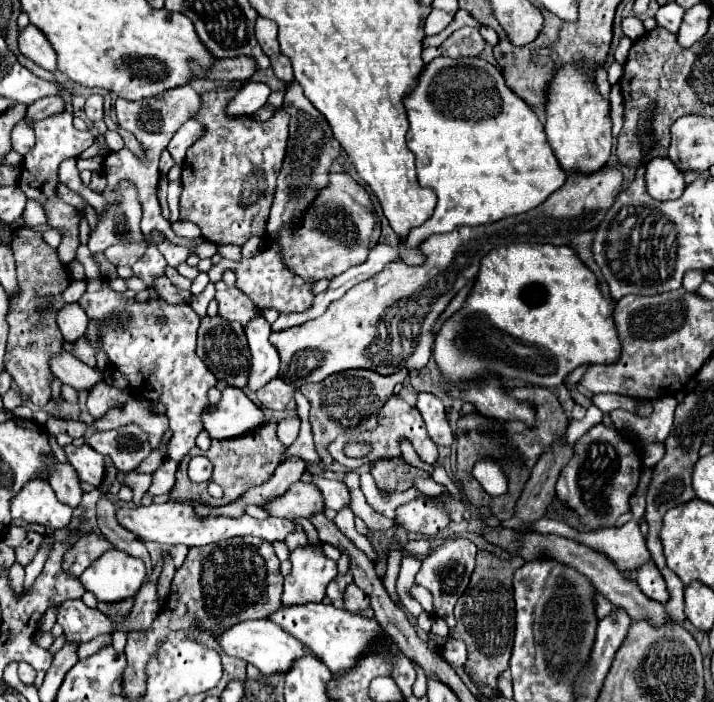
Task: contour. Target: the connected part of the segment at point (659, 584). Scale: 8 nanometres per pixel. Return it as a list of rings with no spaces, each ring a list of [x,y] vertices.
[[[649,560],[649,562],[641,564],[641,568],[637,568],[635,582],[641,588],[641,592],[645,596],[649,596],[651,600],[657,600],[657,602],[667,602],[669,600],[669,592],[665,588],[665,580],[659,574],[659,570],[657,570],[653,560]]]

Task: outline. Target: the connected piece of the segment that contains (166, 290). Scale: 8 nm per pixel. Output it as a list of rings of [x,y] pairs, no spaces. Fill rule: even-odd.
[[[160,276],[155,280],[155,287],[159,288],[161,296],[165,298],[167,304],[189,304],[193,294],[187,290],[177,290],[165,276]]]

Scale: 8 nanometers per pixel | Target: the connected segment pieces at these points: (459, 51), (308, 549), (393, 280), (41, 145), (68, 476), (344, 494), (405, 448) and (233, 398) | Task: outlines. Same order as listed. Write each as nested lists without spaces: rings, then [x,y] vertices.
[[[461,28],[453,32],[439,48],[425,48],[421,58],[423,62],[431,62],[435,56],[469,56],[469,54],[481,54],[483,50],[483,38],[477,28]]]
[[[307,520],[303,524],[307,532],[307,546],[299,546],[291,552],[293,570],[285,578],[283,604],[319,602],[325,596],[325,586],[337,576],[337,562],[323,554],[323,542],[319,540],[315,526]]]
[[[603,168],[597,174],[569,174],[565,184],[555,190],[541,206],[535,206],[533,210],[503,218],[501,222],[493,222],[489,226],[459,226],[445,234],[433,234],[427,240],[419,244],[419,250],[425,256],[425,262],[419,266],[409,266],[405,262],[389,262],[385,270],[375,274],[373,278],[367,278],[353,286],[349,292],[345,292],[339,300],[331,302],[323,316],[309,320],[301,326],[273,332],[271,342],[279,350],[281,356],[281,380],[289,382],[291,386],[299,388],[303,384],[321,382],[327,376],[351,368],[367,368],[379,374],[393,374],[401,368],[407,370],[421,370],[427,366],[431,358],[431,346],[435,340],[435,324],[439,322],[439,316],[445,312],[447,304],[455,298],[455,294],[465,288],[479,270],[481,258],[491,252],[497,246],[513,244],[513,242],[527,242],[527,244],[555,244],[555,246],[569,246],[575,236],[579,236],[585,230],[591,230],[599,226],[603,220],[607,208],[613,204],[615,196],[619,194],[621,186],[621,172],[615,168]]]
[[[59,112],[55,116],[49,116],[45,120],[39,120],[33,124],[35,130],[35,138],[37,144],[33,148],[33,152],[23,156],[23,170],[19,176],[19,186],[25,192],[27,198],[39,200],[41,206],[45,208],[45,212],[49,214],[49,226],[63,230],[63,242],[59,244],[59,258],[63,264],[69,264],[75,260],[75,250],[79,246],[79,232],[77,232],[77,224],[79,224],[79,216],[77,210],[69,204],[57,202],[55,200],[55,186],[57,186],[57,168],[63,160],[67,158],[75,158],[79,156],[85,148],[89,148],[93,144],[93,134],[89,130],[77,130],[73,126],[73,116],[69,112]]]
[[[49,454],[49,462],[55,462],[55,466],[57,466],[57,470],[53,470],[53,478],[49,478],[49,484],[51,484],[51,488],[55,490],[57,498],[59,498],[63,504],[71,506],[71,508],[79,506],[83,490],[81,490],[81,486],[79,486],[79,478],[77,478],[73,466],[67,464],[67,462],[61,464],[59,460],[55,460],[53,454]]]
[[[305,472],[305,474],[301,476],[301,480],[305,480],[305,482],[315,482],[315,484],[319,486],[319,490],[323,492],[323,498],[325,498],[325,506],[327,506],[327,508],[341,510],[341,508],[345,508],[345,506],[351,504],[351,492],[349,492],[347,484],[341,482],[341,480],[327,480],[327,478],[309,474],[309,472]]]
[[[401,438],[401,456],[403,456],[403,460],[407,460],[411,466],[417,466],[417,468],[423,468],[423,470],[429,470],[429,472],[431,472],[431,466],[417,456],[413,444],[411,444],[407,438]]]
[[[227,386],[217,404],[209,404],[201,414],[203,428],[211,438],[223,440],[247,434],[267,422],[263,410],[253,404],[241,388]]]

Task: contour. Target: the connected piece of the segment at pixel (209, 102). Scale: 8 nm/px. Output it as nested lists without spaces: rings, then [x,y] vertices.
[[[239,82],[231,88],[217,88],[201,94],[201,110],[193,114],[205,126],[205,136],[201,136],[189,150],[183,162],[181,174],[181,220],[195,222],[201,228],[201,236],[213,244],[237,244],[243,246],[251,236],[265,236],[265,222],[275,192],[275,178],[281,170],[287,136],[289,136],[290,116],[280,108],[271,120],[257,122],[253,116],[229,116],[227,106],[239,92]]]

